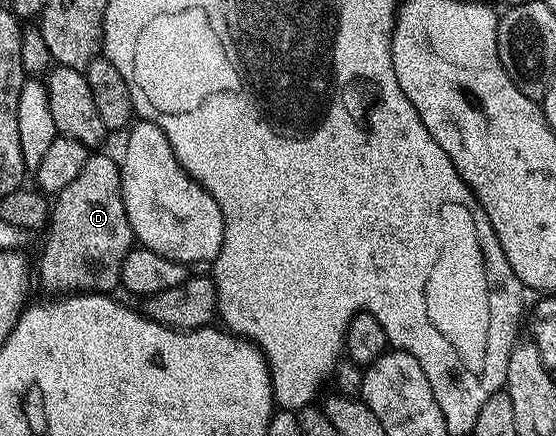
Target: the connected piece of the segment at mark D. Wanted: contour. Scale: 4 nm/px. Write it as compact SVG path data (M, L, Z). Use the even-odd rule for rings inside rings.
M94 153L84 161L84 169L80 169L80 173L76 173L76 178L68 185L64 185L64 189L58 192L52 203L50 212L50 222L48 224L48 232L50 231L50 240L42 247L42 256L36 261L36 279L42 282L42 287L54 297L61 297L67 293L110 293L113 287L119 286L122 277L122 266L124 265L124 257L128 257L128 253L135 246L136 240L132 233L132 225L128 225L128 213L124 209L124 197L122 196L122 173L120 163L117 158L109 159L106 155L98 155L102 153Z

